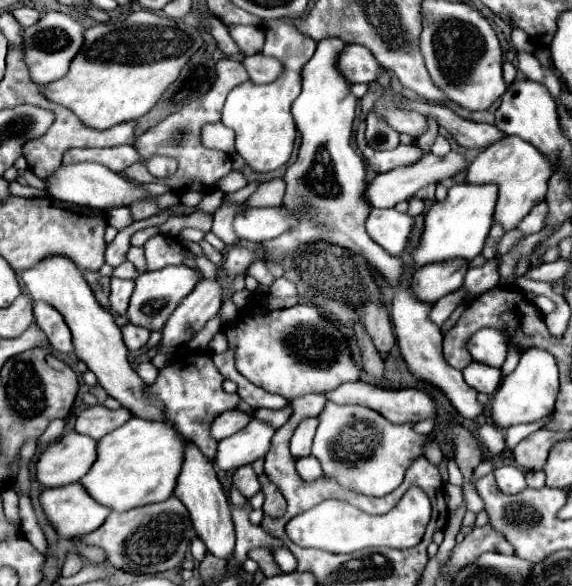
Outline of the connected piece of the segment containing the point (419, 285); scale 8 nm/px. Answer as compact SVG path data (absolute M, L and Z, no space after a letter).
M450 259L422 265L416 269L412 277L412 289L416 291L418 299L436 303L440 297L462 287L468 267L470 261L464 259Z

